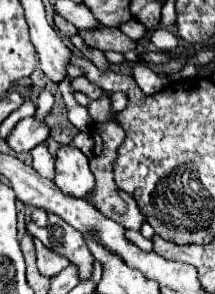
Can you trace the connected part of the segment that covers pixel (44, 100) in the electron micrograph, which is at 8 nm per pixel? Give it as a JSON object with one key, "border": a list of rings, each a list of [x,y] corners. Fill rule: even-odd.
{"border":[[[43,91],[39,93],[39,99],[37,99],[37,109],[35,117],[38,121],[44,121],[45,116],[51,111],[53,107],[53,95],[49,91]]]}

